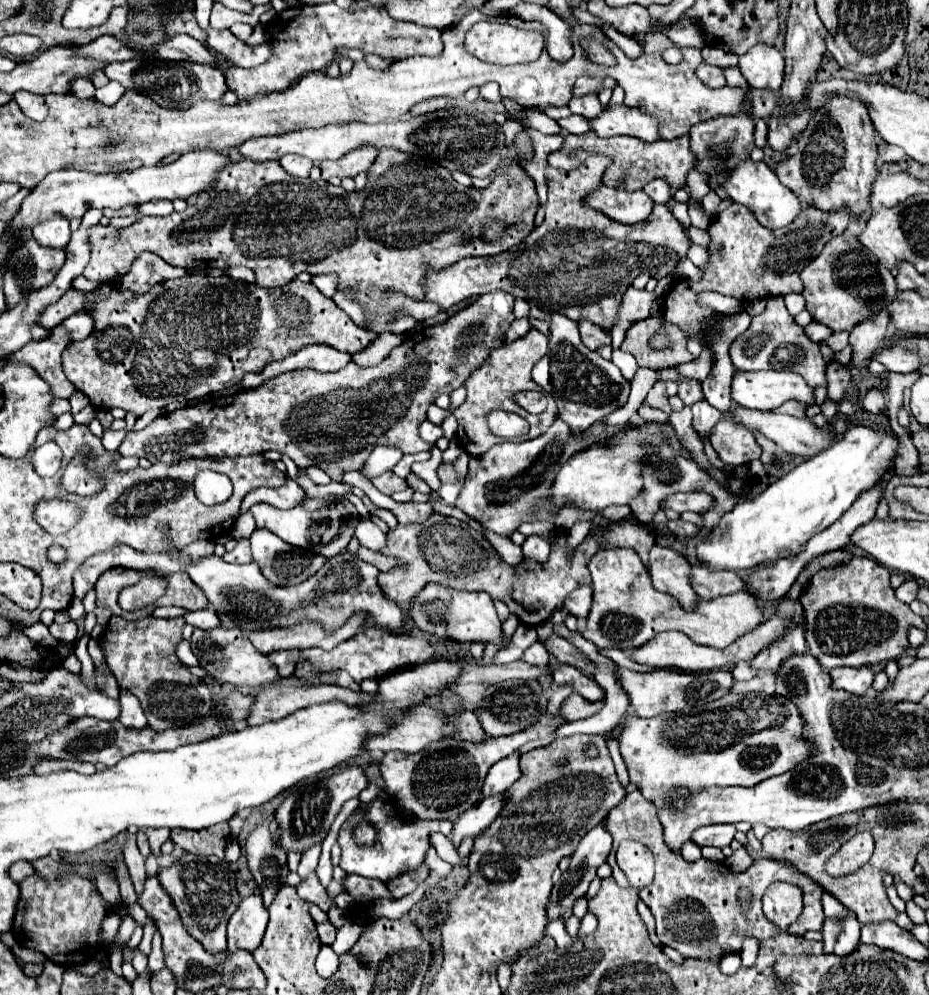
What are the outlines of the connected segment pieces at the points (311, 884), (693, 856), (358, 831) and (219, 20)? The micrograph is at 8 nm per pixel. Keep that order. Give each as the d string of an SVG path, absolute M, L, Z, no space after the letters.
M310 872L298 886L296 886L296 892L302 900L308 900L316 906L320 906L324 912L328 912L330 908L330 898L326 894L326 888L320 884L316 872Z
M684 842L682 844L682 858L686 862L694 862L694 860L700 860L702 858L702 848L700 846L694 846L694 842Z
M360 824L360 826L356 826L354 828L354 832L352 832L352 836L354 836L354 840L358 842L358 844L366 844L366 846L370 846L370 844L374 844L376 842L376 828L372 826L372 824Z
M214 4L212 16L210 16L210 26L216 28L216 30L226 30L226 28L230 28L234 22L246 22L246 24L256 26L256 24L258 24L258 18L260 18L260 12L242 14L242 12L230 10L230 8L222 6L222 4Z

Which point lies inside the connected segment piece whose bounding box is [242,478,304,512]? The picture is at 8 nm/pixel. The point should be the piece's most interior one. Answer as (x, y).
(288, 494)

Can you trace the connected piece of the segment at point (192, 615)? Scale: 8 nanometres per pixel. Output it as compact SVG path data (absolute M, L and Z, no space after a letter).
M206 608L206 610L200 610L200 612L188 612L184 616L186 624L194 626L194 628L200 628L200 630L210 630L210 628L218 628L220 626L220 618L214 610Z

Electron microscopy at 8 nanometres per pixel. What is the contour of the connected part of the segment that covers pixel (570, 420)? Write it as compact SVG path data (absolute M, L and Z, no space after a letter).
M552 314L550 318L550 346L546 356L532 368L532 378L546 392L552 390L558 404L558 418L578 432L624 406L630 394L630 382L622 376L622 372L598 352L588 350L580 340L578 322L562 314Z

